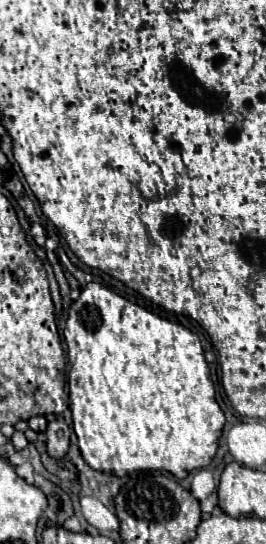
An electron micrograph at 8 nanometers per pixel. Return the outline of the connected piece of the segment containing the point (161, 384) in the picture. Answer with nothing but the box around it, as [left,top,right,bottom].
[64,283,226,479]

